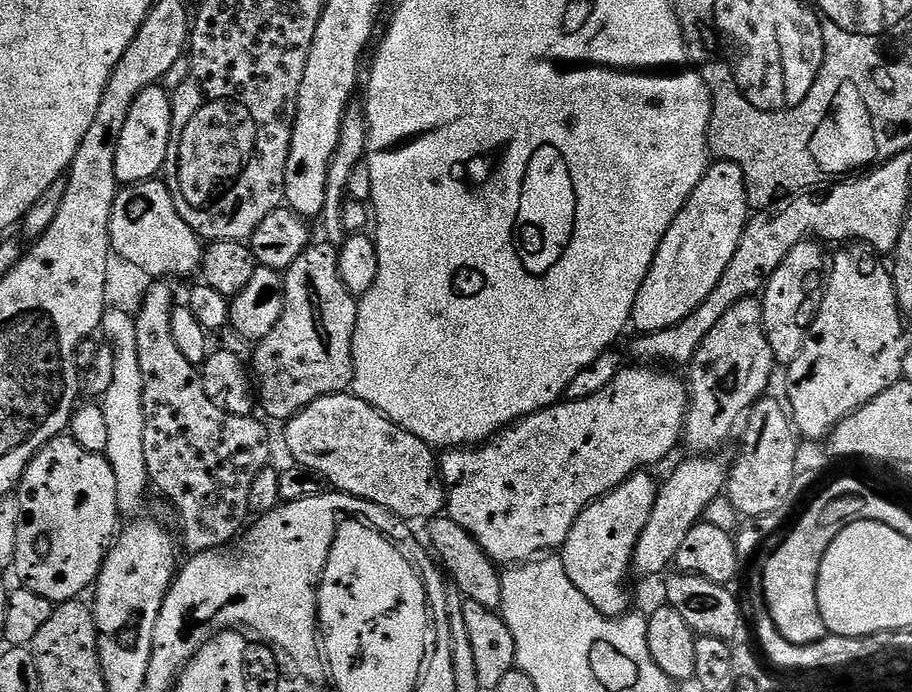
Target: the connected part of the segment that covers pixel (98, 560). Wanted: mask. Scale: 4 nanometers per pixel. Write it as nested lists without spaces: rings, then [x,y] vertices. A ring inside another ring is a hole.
[[[61,434],[50,441],[26,466],[18,485],[18,495],[20,521],[14,572],[20,575],[19,583],[34,594],[42,594],[42,598],[53,602],[83,597],[83,592],[95,585],[96,575],[100,573],[100,567],[108,557],[108,550],[118,532],[118,486],[114,470],[108,465],[107,459],[78,446],[71,435]]]

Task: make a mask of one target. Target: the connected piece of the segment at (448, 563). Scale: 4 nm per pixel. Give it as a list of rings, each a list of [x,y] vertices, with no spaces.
[[[447,514],[432,517],[427,521],[426,528],[428,528],[429,540],[427,543],[435,559],[442,565],[443,571],[450,577],[454,588],[456,583],[455,591],[464,600],[478,602],[478,606],[499,609],[502,602],[502,572],[488,557],[486,550],[482,550],[482,546],[478,546],[475,538],[466,530],[462,530],[462,526],[458,526],[458,522],[454,522]]]

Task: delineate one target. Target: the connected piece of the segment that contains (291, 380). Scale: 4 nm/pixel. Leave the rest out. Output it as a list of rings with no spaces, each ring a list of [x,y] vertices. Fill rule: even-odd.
[[[313,242],[305,252],[298,254],[296,261],[283,273],[286,302],[282,318],[278,318],[278,326],[274,326],[274,330],[270,330],[266,338],[258,341],[250,356],[250,368],[254,373],[255,387],[258,389],[258,404],[259,407],[260,404],[264,407],[265,417],[273,416],[274,419],[280,420],[279,422],[287,422],[318,398],[338,396],[351,389],[354,378],[352,343],[358,300],[340,281],[339,257],[337,245]]]

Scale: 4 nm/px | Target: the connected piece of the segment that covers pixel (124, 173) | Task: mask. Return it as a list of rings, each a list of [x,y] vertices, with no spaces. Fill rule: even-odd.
[[[160,86],[142,90],[142,94],[138,94],[138,98],[134,98],[134,106],[130,106],[130,118],[126,118],[126,127],[122,129],[122,138],[118,138],[118,150],[114,158],[114,170],[116,171],[117,181],[121,185],[137,184],[143,180],[159,177],[164,171],[168,144],[173,139],[171,95]]]

